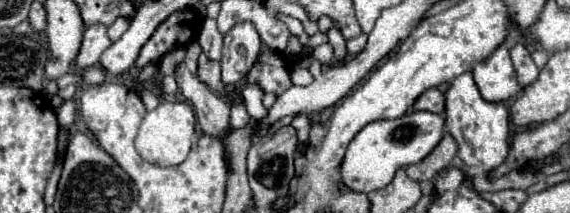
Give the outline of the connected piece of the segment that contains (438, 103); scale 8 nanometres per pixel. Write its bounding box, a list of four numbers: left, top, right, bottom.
[414,89,444,113]

